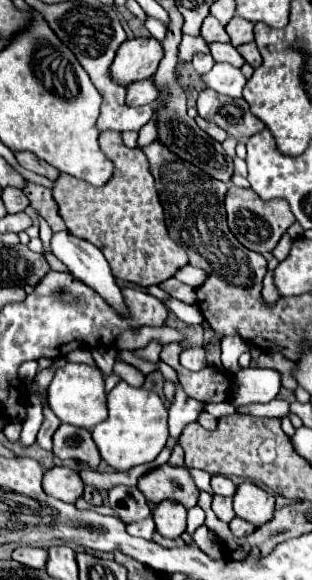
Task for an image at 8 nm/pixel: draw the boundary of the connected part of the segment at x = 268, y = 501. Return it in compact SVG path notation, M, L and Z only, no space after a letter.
M244 481L238 485L238 491L234 495L234 511L240 519L260 527L272 519L274 497L262 487Z

